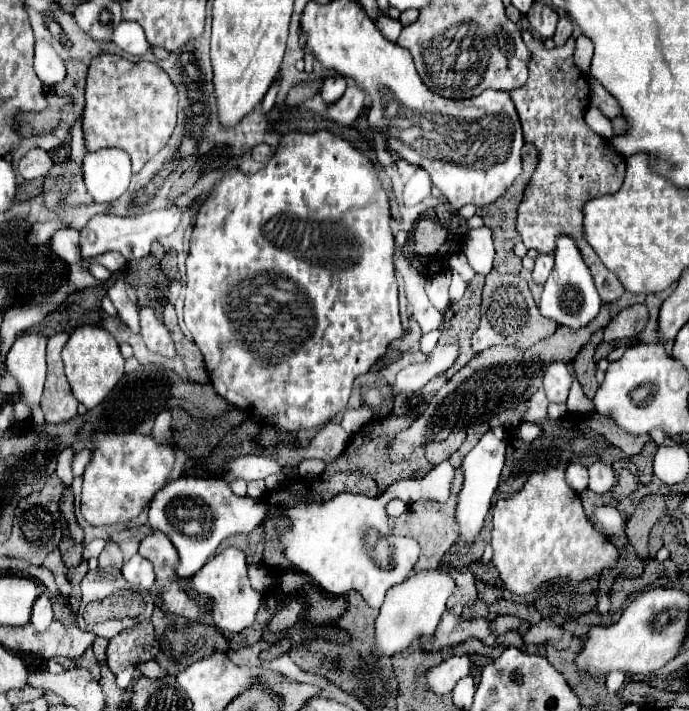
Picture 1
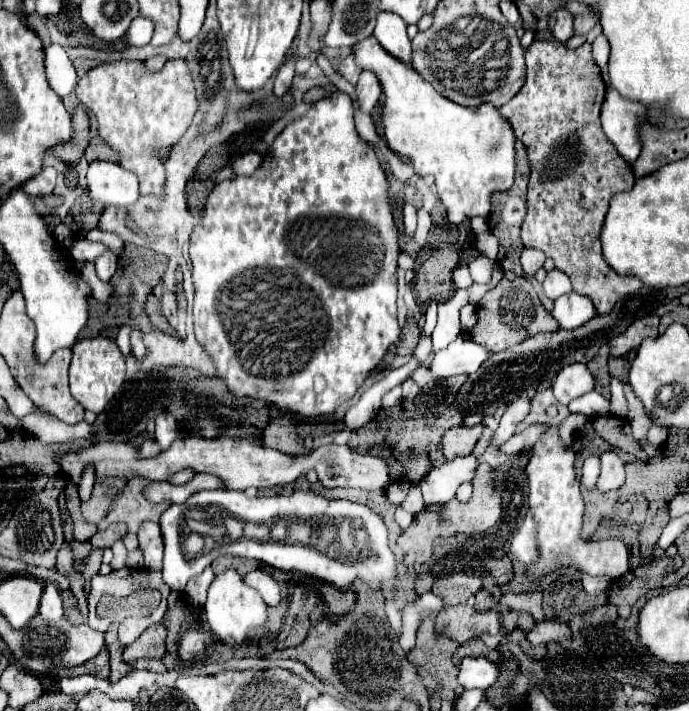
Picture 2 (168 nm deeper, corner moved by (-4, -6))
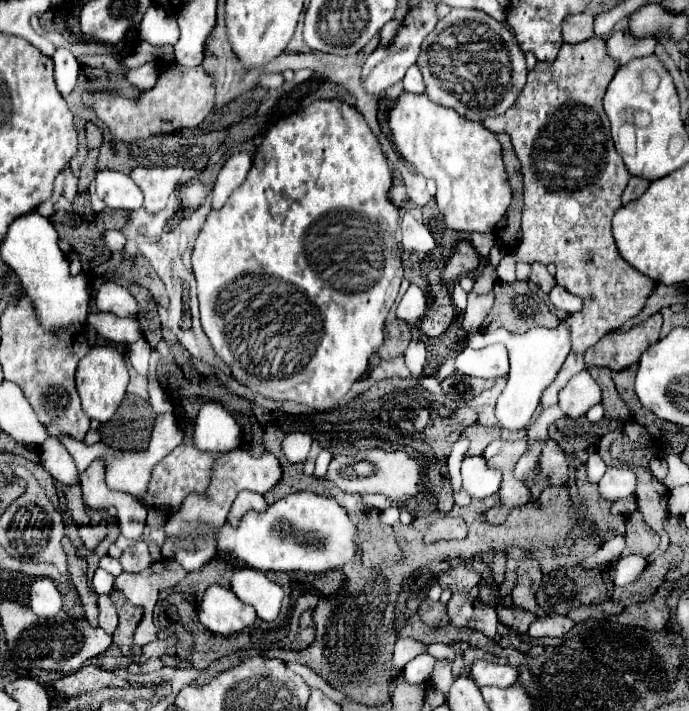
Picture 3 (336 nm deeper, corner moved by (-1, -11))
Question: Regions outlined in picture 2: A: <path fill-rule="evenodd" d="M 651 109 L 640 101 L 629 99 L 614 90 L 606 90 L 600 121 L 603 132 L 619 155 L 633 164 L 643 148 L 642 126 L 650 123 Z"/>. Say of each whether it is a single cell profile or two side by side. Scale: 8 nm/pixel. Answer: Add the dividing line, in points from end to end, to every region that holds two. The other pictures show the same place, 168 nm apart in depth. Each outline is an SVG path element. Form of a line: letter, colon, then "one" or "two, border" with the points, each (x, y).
A: one

